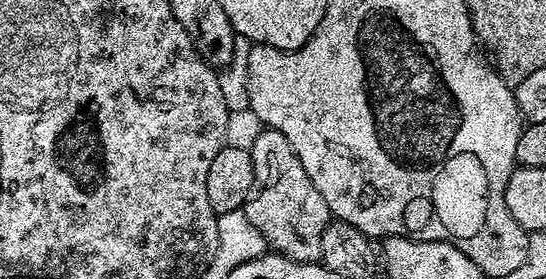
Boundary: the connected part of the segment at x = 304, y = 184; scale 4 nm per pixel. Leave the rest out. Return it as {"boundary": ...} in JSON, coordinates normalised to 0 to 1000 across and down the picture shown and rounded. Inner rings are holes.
{"boundary":[[[484,462],[458,527],[465,595],[465,688],[451,717],[454,792],[476,821],[496,903],[551,943],[581,943],[590,925],[586,849],[608,792],[601,720],[586,706],[586,677],[571,663],[571,634],[557,620],[549,563],[542,563],[527,491],[511,470]]]}

